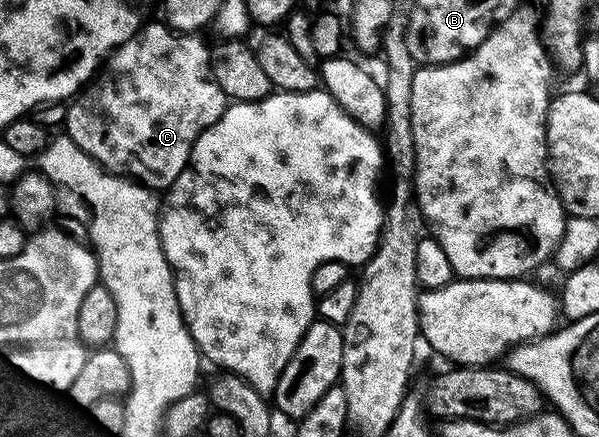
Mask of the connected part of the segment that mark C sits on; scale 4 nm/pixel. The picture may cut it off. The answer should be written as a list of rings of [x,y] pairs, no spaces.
[[[146,23],[137,35],[127,42],[123,42],[109,55],[104,67],[98,71],[90,83],[81,89],[76,99],[68,105],[63,132],[64,135],[71,138],[71,142],[75,142],[75,146],[79,146],[79,150],[86,152],[106,172],[111,172],[115,176],[132,178],[154,190],[168,190],[172,188],[173,183],[179,178],[179,174],[183,174],[183,170],[189,165],[191,150],[195,146],[199,134],[203,134],[203,130],[207,130],[212,124],[219,122],[219,118],[224,114],[227,107],[227,97],[224,90],[219,86],[219,82],[213,76],[215,52],[214,49],[209,49],[208,42],[203,38],[204,35],[195,32],[177,32],[174,28],[170,28],[168,23],[160,23]]]

